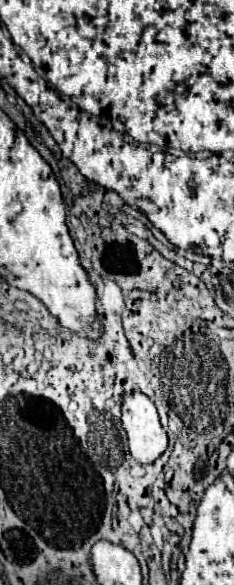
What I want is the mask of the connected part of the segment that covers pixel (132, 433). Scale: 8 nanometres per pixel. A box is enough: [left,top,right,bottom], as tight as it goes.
[122,392,168,464]

